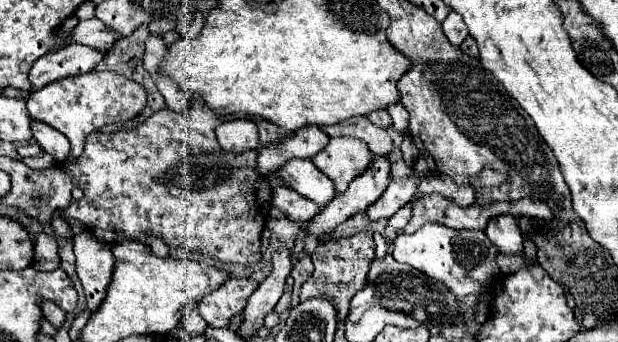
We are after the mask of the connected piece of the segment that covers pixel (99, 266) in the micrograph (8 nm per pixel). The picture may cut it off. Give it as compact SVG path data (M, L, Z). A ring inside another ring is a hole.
M84 232L74 236L74 254L76 254L76 272L84 286L88 308L96 310L108 288L114 268L114 256L108 246L92 242L92 238L88 238L88 234Z

